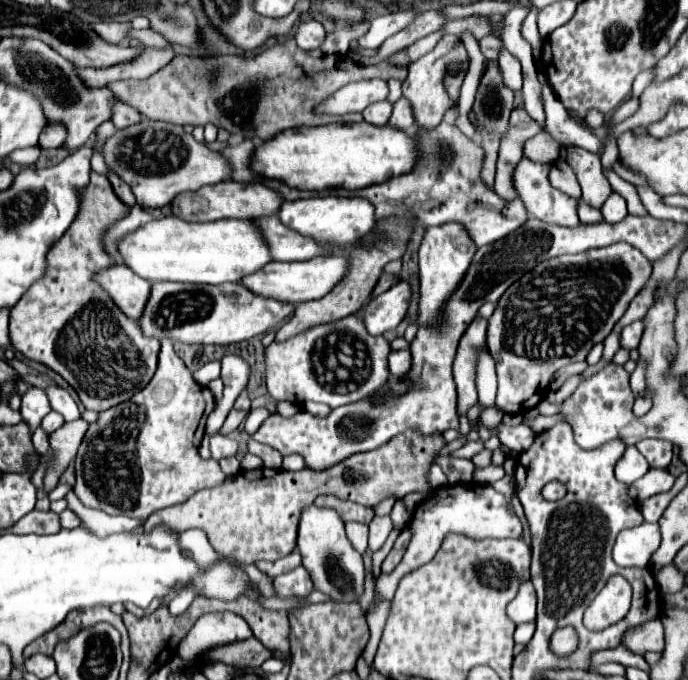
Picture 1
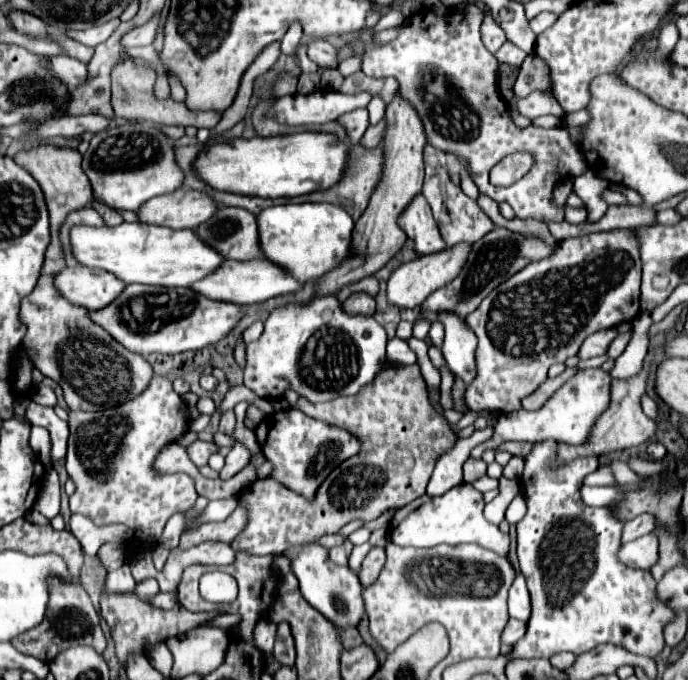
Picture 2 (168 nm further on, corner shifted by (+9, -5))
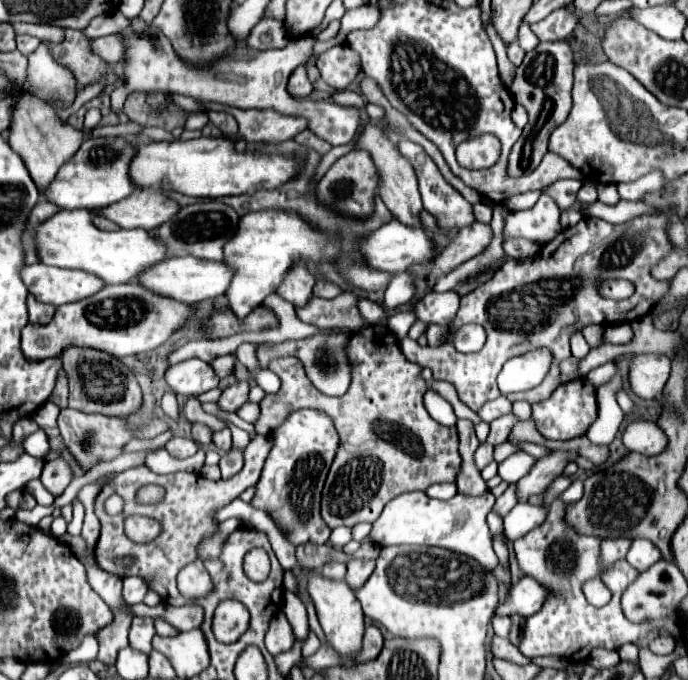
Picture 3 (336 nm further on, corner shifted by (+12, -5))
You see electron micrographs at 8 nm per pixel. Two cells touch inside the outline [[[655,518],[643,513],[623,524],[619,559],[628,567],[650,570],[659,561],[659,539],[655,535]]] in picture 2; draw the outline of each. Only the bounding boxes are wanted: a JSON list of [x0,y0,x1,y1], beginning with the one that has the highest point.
[[621,513,656,544],[618,532,659,570]]

